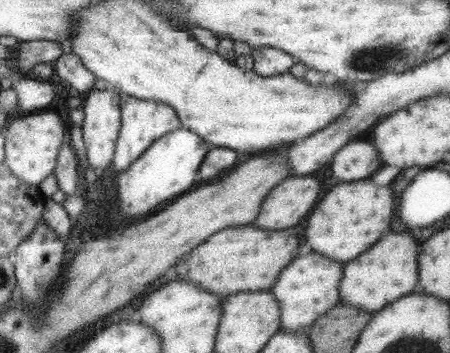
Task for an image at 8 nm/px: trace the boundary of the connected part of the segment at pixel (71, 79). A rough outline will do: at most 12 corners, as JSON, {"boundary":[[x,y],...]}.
{"boundary":[[64,52],[53,62],[57,76],[75,92],[88,93],[97,76],[81,58]]}

